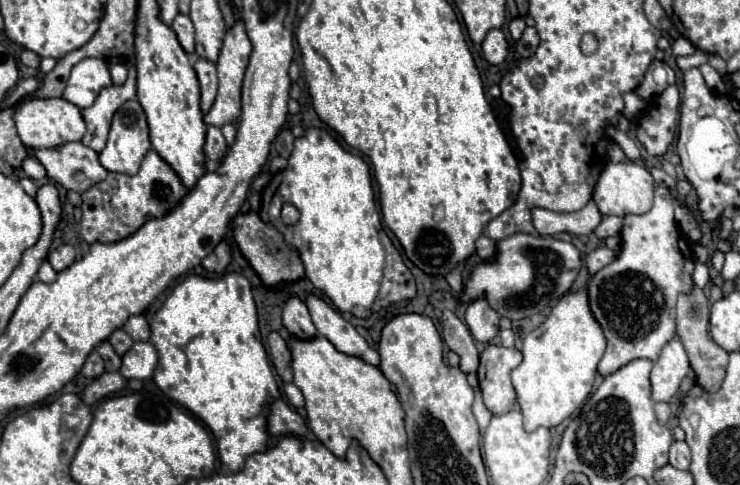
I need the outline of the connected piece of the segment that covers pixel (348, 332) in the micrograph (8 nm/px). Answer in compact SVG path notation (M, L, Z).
M313 292L307 294L305 304L311 312L317 332L329 338L337 350L349 356L361 356L365 362L379 366L379 354L359 336L353 324L349 324L333 306L329 306L325 300L321 300Z

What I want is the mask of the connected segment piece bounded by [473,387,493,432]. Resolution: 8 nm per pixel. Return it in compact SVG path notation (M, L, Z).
M479 387L474 388L475 398L473 402L473 414L475 414L475 418L477 418L477 424L479 424L479 428L481 428L481 432L487 428L487 424L489 424L489 420L491 420L491 412L487 410L487 406L483 404L482 394Z

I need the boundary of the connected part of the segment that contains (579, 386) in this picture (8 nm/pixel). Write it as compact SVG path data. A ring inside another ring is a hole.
M587 284L577 290L565 294L549 312L545 322L529 332L523 340L523 362L513 370L513 386L517 392L517 400L525 418L525 430L533 432L539 426L553 428L559 426L565 418L569 418L577 408L581 408L587 400L587 396L593 390L595 374L597 374L597 364L607 348L607 340L603 336L601 324L593 318L593 312L589 310L589 294L587 294Z

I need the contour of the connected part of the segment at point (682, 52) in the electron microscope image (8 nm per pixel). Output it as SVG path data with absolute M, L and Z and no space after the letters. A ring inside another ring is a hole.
M677 38L677 40L673 40L673 44L671 44L671 52L673 52L673 56L689 56L689 54L693 54L695 52L695 46L687 40L687 38Z

